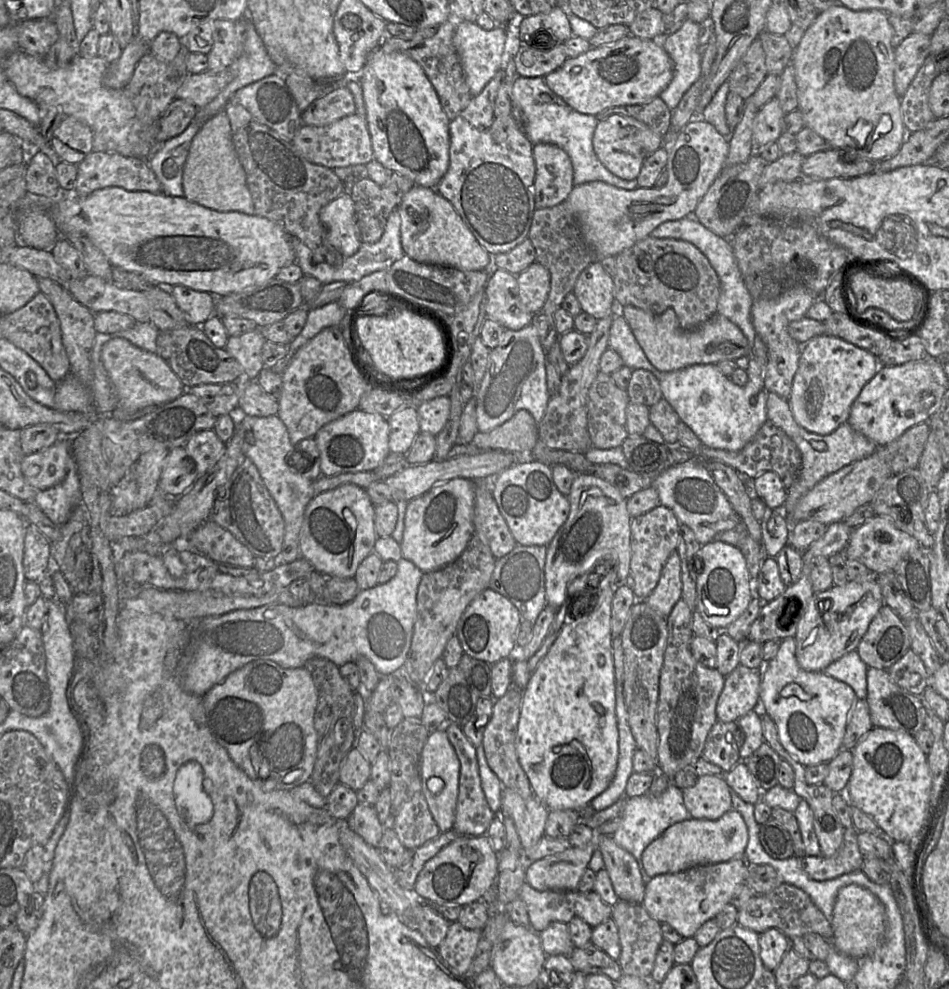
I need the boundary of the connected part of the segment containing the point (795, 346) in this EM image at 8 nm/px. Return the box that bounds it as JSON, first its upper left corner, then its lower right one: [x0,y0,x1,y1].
[751,287,816,399]

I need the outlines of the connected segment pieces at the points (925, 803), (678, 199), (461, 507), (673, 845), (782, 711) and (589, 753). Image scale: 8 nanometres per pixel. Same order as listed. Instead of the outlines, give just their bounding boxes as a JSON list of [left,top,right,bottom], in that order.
[[845,727,932,843],[566,121,730,260],[402,478,476,573],[642,809,748,877],[760,637,859,767],[515,563,621,810]]

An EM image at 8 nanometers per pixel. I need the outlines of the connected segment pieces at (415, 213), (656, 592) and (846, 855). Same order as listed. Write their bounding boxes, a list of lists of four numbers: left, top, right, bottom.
[[397,185,493,271],[644,552,682,618],[800,826,864,881]]

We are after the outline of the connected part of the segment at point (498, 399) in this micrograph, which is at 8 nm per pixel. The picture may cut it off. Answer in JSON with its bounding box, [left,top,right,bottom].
[457,323,550,444]

